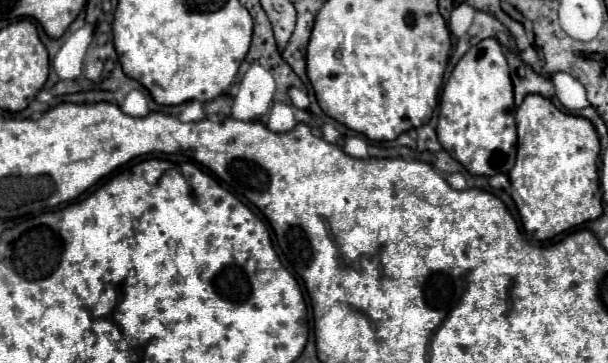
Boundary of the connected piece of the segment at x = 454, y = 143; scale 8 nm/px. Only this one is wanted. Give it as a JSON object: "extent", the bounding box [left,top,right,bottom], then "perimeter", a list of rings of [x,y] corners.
{"extent":[438,38,516,176],"perimeter":[[[486,38],[460,58],[443,86],[438,142],[472,176],[508,174],[516,160],[514,112],[513,84],[502,46],[494,38]]]}

